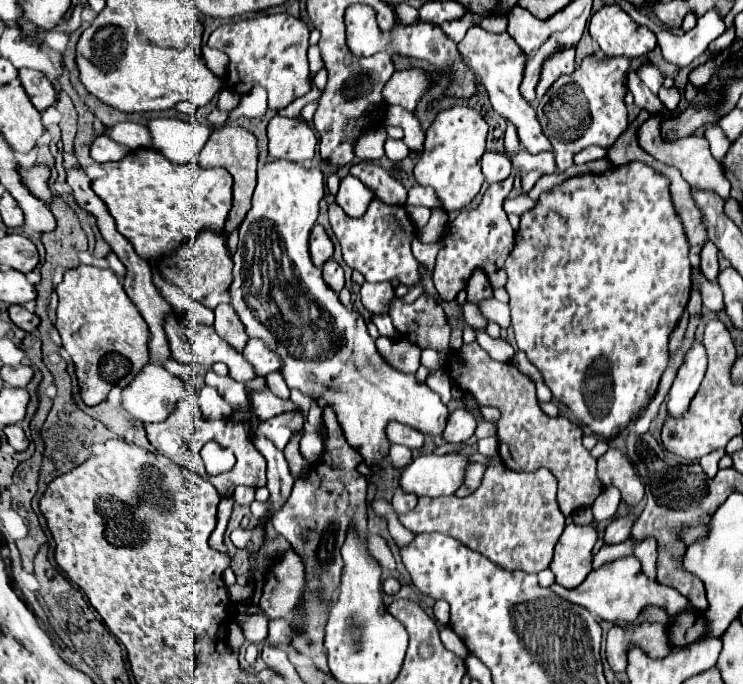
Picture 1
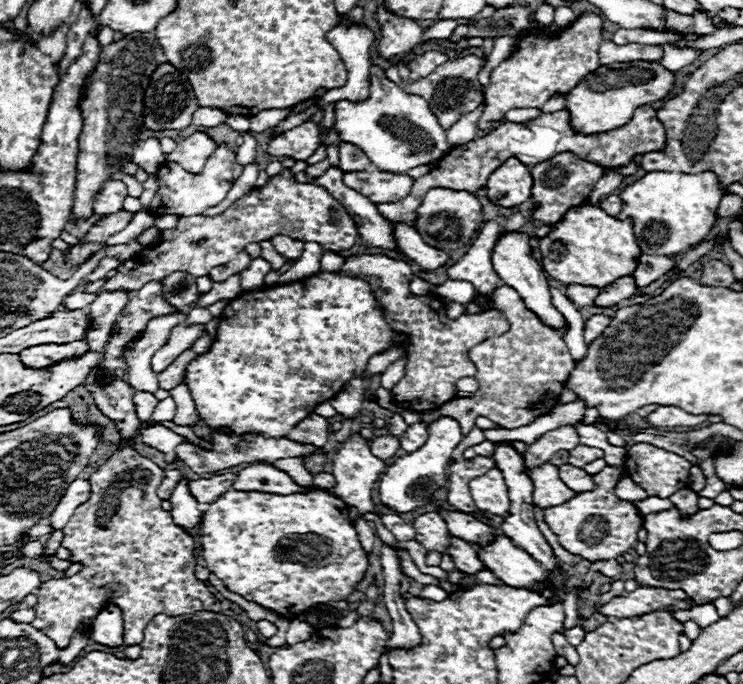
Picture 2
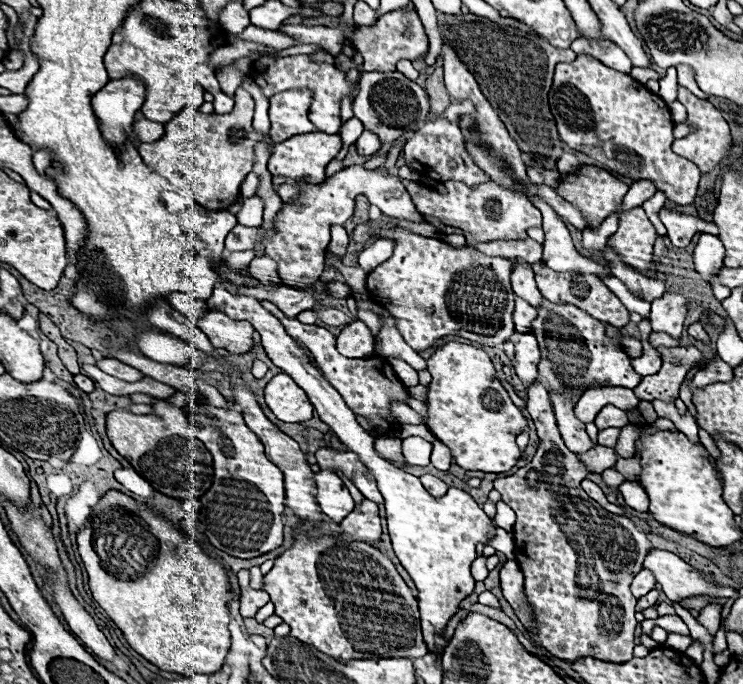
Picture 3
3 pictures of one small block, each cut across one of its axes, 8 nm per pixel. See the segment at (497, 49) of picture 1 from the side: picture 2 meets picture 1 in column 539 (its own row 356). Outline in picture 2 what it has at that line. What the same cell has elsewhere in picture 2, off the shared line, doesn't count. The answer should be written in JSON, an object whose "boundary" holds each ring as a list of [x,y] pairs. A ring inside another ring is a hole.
{"boundary":[[[168,314],[168,316],[158,316],[152,318],[140,338],[132,340],[122,358],[128,364],[128,372],[124,380],[134,388],[134,390],[144,390],[144,392],[156,392],[158,390],[158,380],[156,372],[152,370],[152,356],[166,344],[172,328],[180,322],[184,322],[184,314]]]}

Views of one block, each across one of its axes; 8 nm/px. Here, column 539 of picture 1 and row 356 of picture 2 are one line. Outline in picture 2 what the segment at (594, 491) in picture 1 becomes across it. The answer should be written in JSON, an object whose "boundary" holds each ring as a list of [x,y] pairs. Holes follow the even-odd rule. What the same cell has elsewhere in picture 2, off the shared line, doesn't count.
{"boundary":[[[384,254],[346,256],[346,262],[338,274],[368,282],[378,298],[378,304],[384,308],[386,322],[404,338],[404,356],[408,362],[404,376],[398,382],[398,388],[392,388],[392,394],[396,402],[408,402],[416,412],[436,410],[448,400],[456,398],[456,380],[476,374],[476,366],[468,358],[470,348],[484,342],[488,336],[500,336],[504,330],[508,330],[508,322],[498,310],[486,310],[484,314],[462,314],[460,318],[450,320],[444,312],[444,302],[438,296],[414,296],[410,292],[408,286],[414,274],[410,264]]]}

